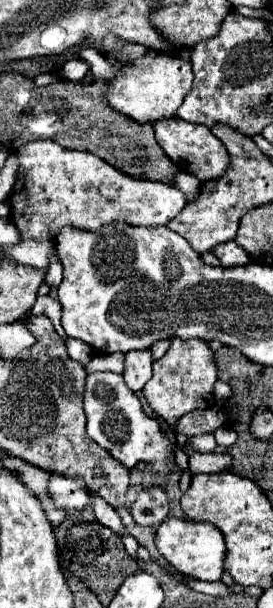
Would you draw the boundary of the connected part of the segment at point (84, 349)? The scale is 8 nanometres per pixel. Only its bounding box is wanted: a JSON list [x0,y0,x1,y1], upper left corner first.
[66,337,94,365]

